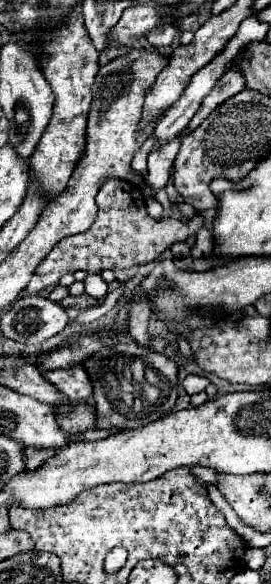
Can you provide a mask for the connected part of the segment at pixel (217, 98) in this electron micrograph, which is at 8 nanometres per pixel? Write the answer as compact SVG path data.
M229 70L225 72L219 80L217 80L217 86L213 88L213 92L209 92L205 96L205 102L201 104L201 110L197 110L197 114L193 116L193 122L189 122L189 126L185 128L187 134L191 134L205 118L211 110L215 110L219 104L223 104L227 98L235 96L237 92L241 92L245 88L245 80L243 80L243 74L237 72L237 70Z

